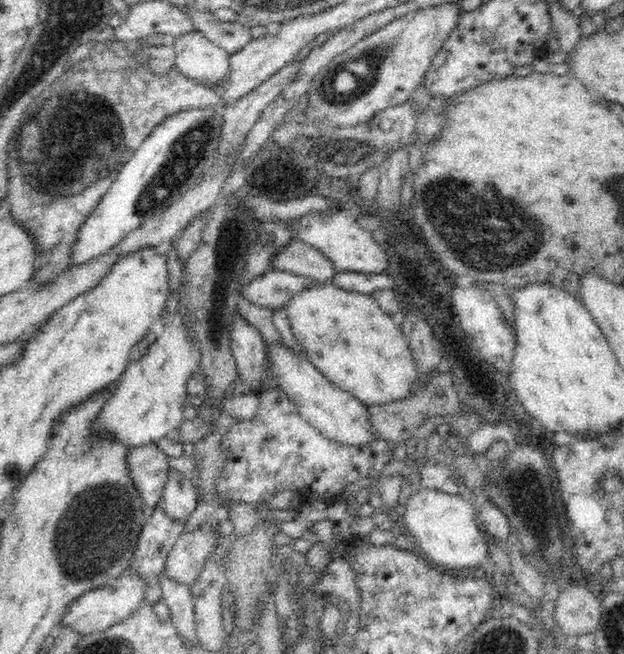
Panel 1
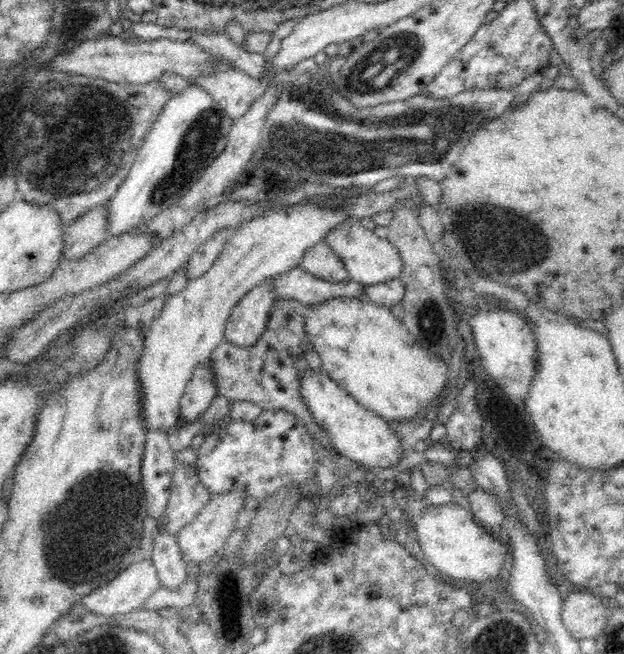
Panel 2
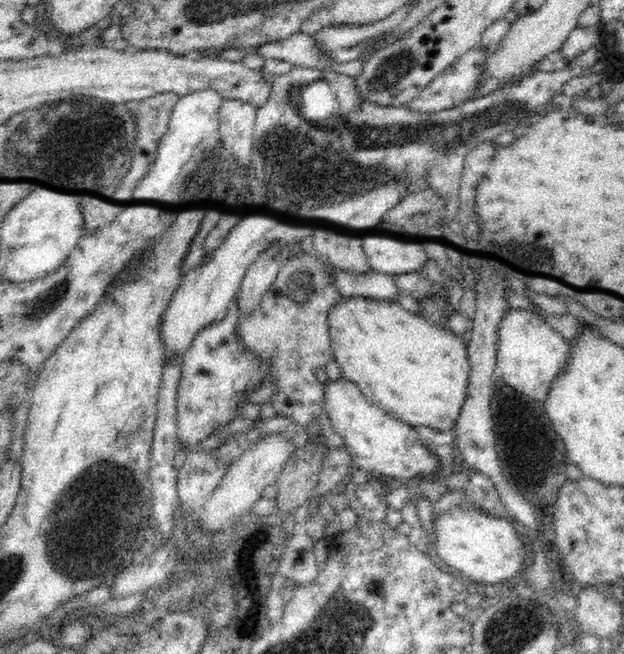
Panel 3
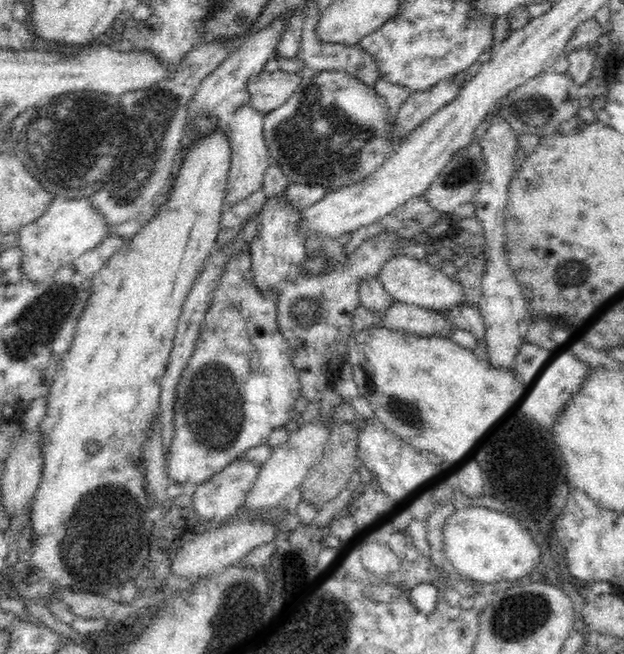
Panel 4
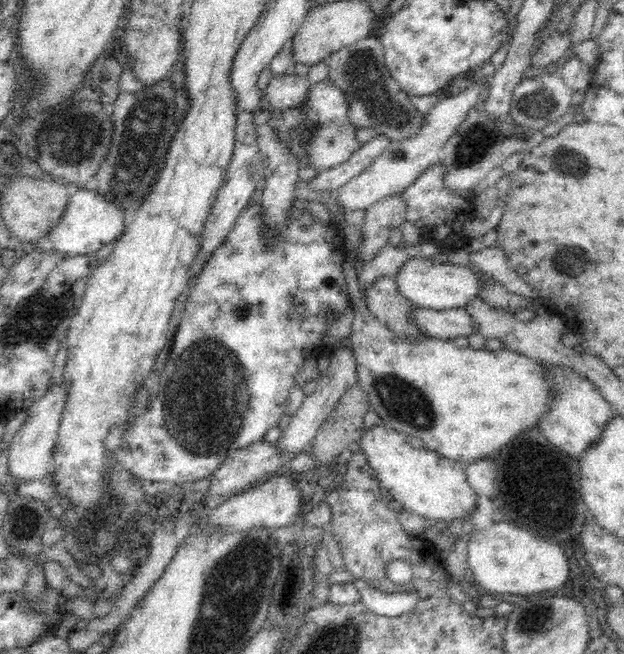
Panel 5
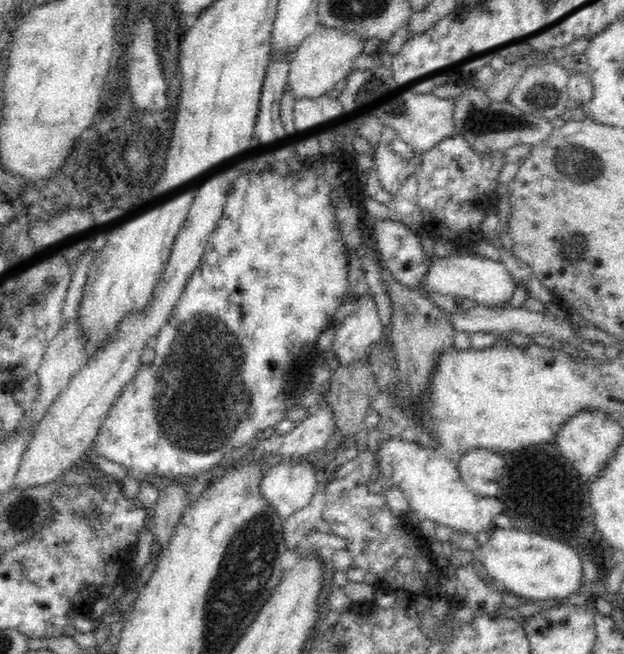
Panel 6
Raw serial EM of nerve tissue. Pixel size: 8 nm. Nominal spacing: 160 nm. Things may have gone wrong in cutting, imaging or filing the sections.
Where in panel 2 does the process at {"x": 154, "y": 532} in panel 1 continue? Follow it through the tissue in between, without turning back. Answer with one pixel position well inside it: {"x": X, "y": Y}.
{"x": 188, "y": 496}

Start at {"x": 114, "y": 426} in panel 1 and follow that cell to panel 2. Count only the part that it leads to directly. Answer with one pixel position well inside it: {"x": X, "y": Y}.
{"x": 192, "y": 325}

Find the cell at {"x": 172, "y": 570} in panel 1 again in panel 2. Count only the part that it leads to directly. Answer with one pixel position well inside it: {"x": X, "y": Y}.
{"x": 203, "y": 538}

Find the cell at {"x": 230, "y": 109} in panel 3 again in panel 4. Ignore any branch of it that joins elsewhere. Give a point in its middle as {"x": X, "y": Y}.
{"x": 250, "y": 160}

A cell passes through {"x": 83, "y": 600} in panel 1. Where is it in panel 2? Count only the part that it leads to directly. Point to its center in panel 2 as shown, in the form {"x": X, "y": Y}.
{"x": 128, "y": 592}

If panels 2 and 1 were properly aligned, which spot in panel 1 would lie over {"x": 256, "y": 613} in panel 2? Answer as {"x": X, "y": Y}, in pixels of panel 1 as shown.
{"x": 262, "y": 614}

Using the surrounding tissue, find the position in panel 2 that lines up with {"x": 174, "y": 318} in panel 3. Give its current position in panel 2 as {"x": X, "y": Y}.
{"x": 171, "y": 331}

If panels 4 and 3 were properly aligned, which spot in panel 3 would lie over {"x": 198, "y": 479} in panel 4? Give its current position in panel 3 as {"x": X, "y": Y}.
{"x": 192, "y": 462}

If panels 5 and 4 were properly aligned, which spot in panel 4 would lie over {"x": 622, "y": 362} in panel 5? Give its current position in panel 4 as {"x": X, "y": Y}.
{"x": 612, "y": 351}

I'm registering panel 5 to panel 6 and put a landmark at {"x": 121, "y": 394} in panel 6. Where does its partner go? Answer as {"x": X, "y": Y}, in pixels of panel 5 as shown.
{"x": 126, "y": 404}

